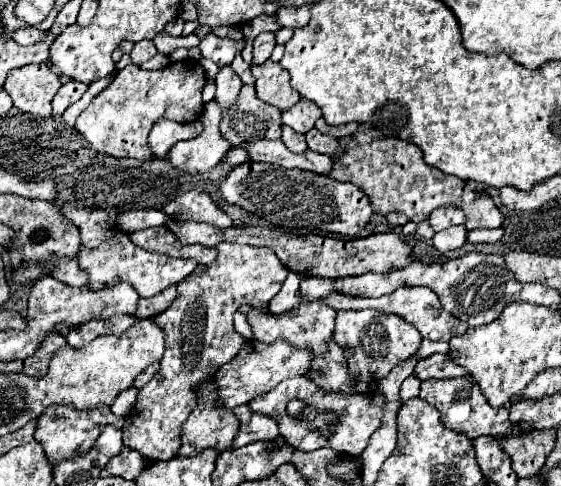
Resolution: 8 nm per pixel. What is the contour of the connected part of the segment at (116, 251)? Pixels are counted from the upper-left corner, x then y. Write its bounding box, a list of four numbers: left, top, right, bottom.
[78,232,198,298]

